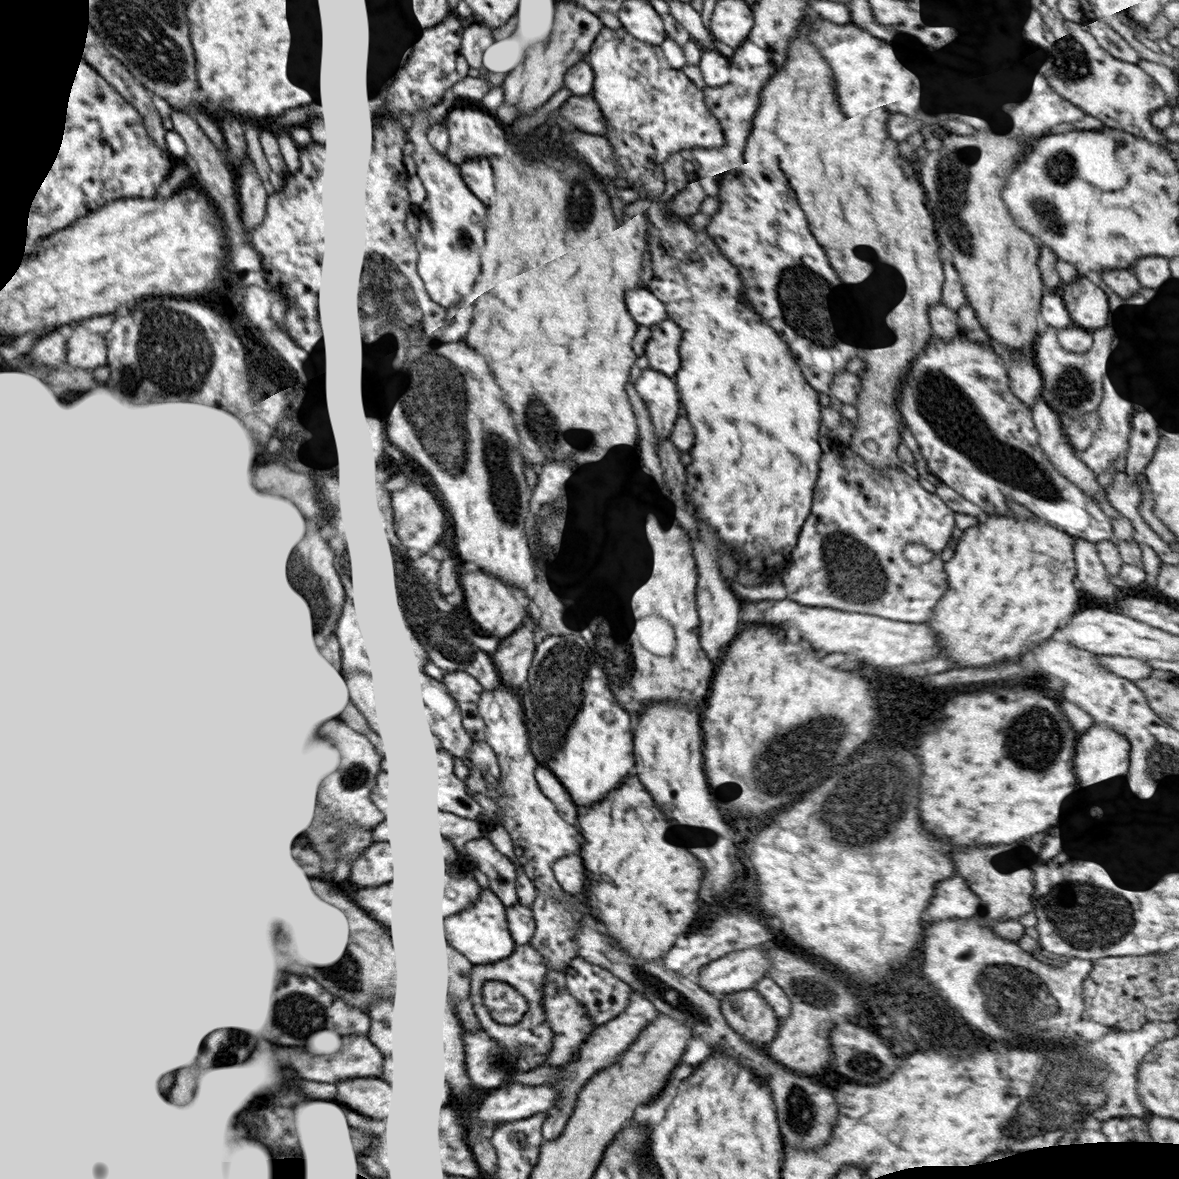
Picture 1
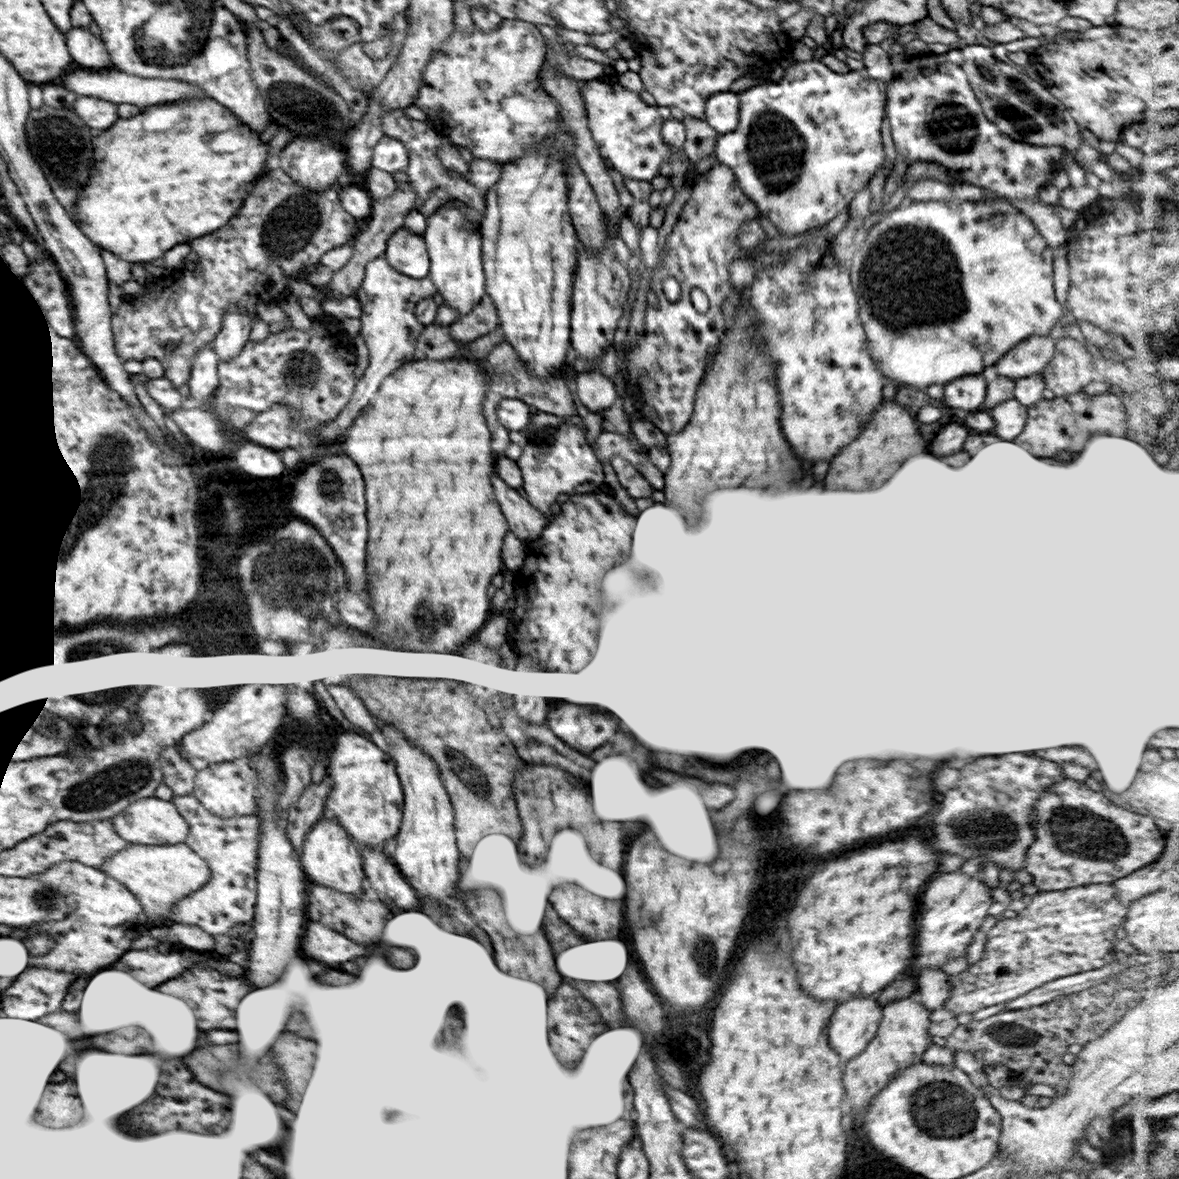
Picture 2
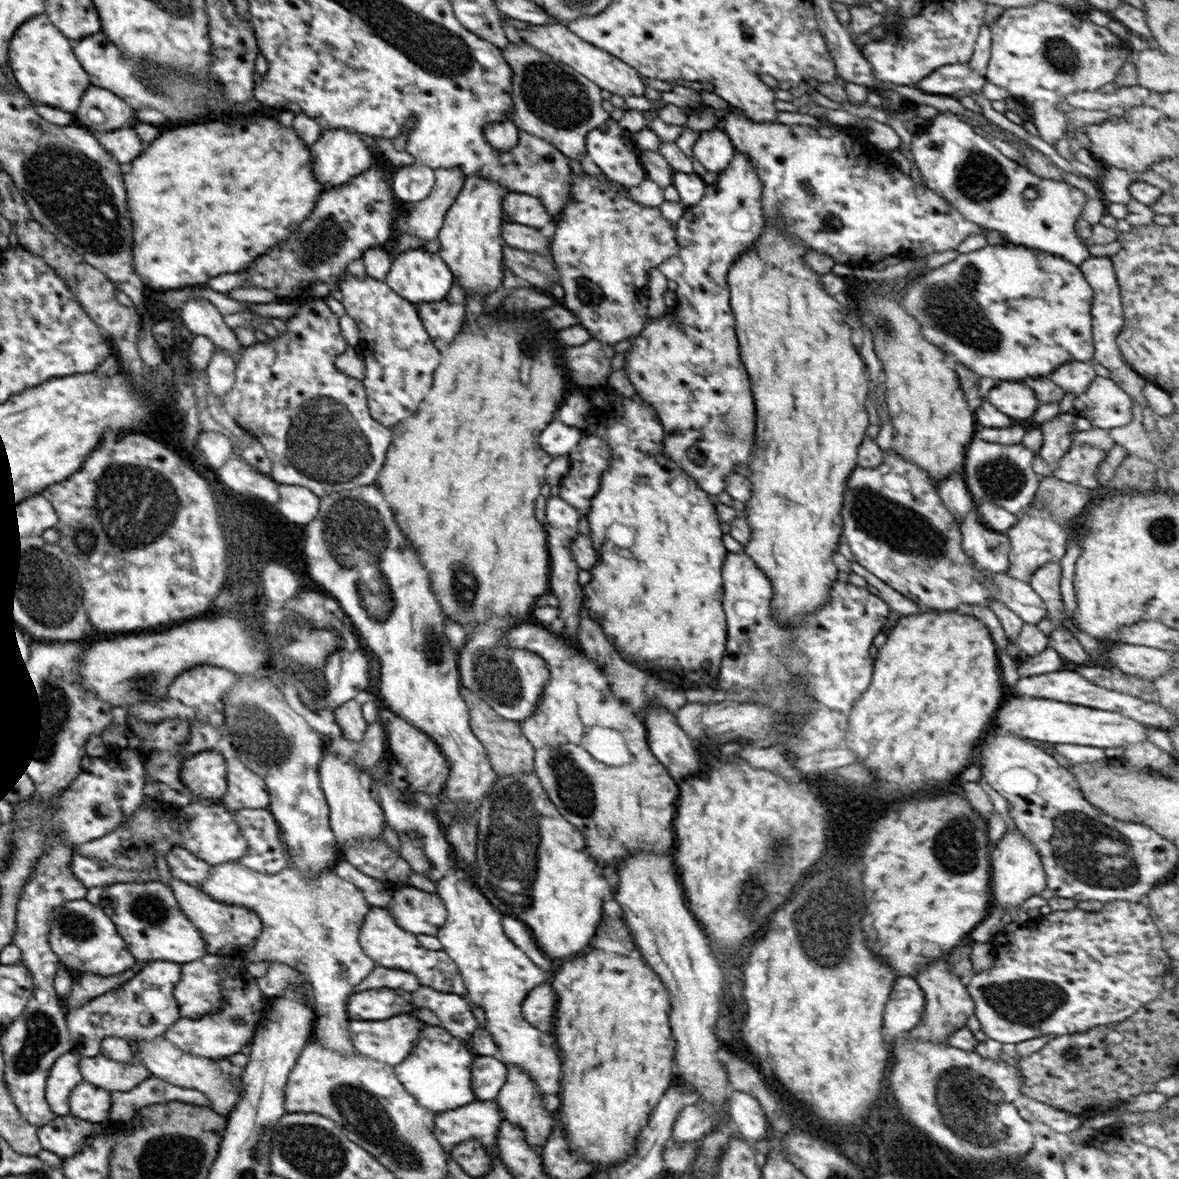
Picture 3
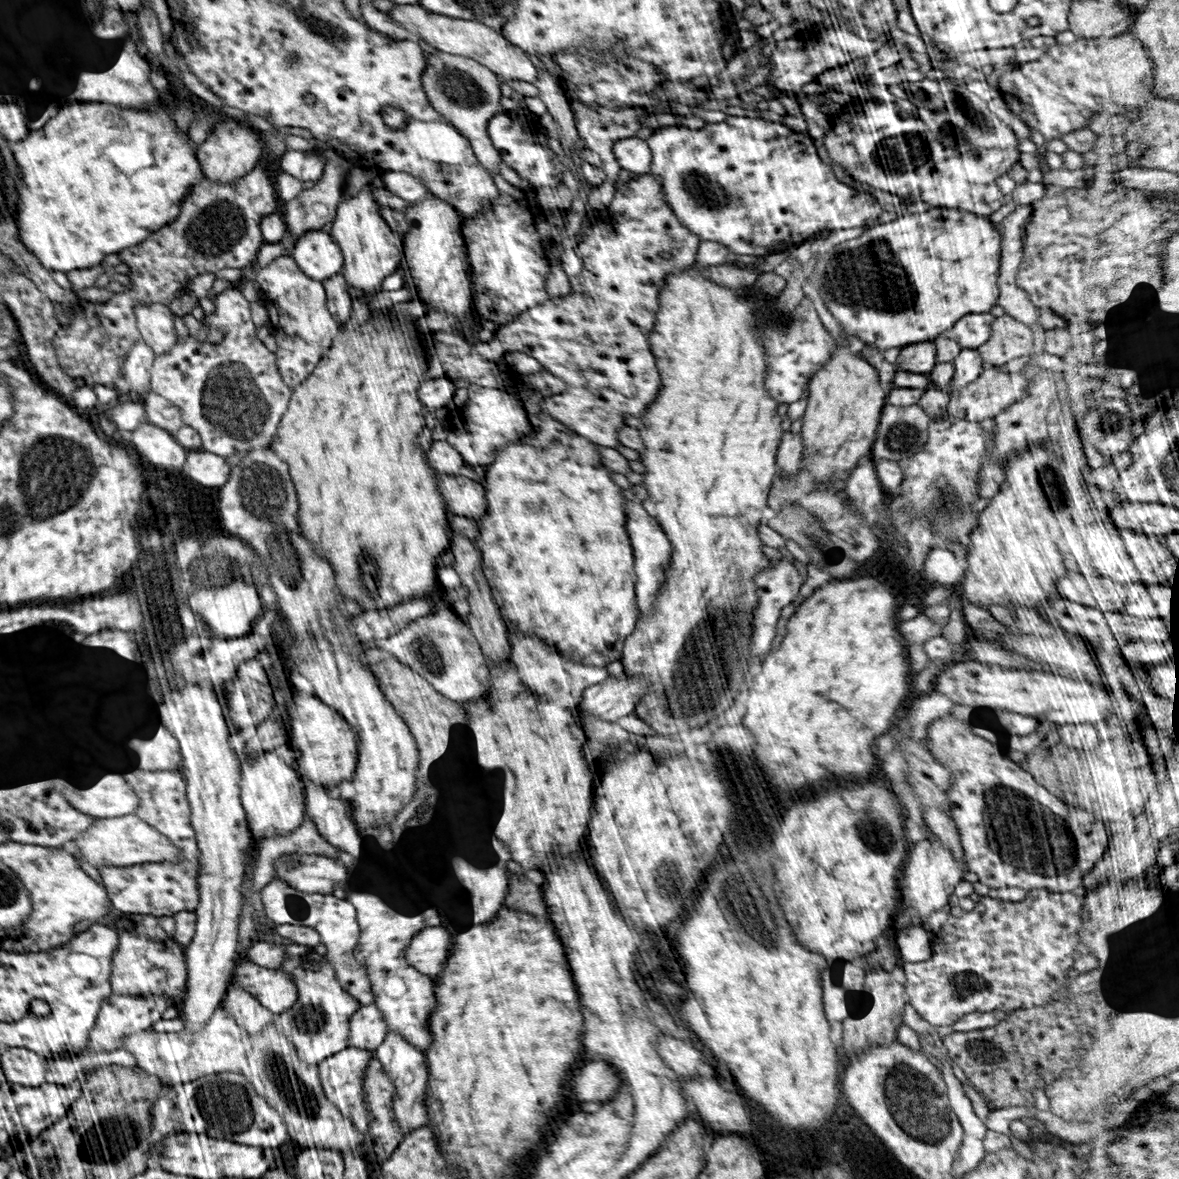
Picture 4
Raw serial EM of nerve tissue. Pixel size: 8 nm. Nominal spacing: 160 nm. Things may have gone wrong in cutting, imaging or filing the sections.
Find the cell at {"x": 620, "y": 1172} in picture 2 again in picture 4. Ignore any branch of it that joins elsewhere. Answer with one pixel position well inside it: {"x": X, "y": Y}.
{"x": 593, "y": 1084}

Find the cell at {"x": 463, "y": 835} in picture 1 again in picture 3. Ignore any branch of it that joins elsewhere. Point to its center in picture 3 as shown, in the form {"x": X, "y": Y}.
{"x": 380, "y": 978}

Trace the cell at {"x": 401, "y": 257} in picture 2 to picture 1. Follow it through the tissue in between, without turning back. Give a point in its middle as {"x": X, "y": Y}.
{"x": 471, "y": 133}

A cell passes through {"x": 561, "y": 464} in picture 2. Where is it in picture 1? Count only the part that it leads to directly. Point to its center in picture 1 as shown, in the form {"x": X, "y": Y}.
{"x": 663, "y": 354}

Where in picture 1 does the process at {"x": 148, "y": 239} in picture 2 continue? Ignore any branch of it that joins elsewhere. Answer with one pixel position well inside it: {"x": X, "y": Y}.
{"x": 261, "y": 38}

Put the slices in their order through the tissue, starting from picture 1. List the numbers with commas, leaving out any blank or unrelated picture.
1, 3, 4, 2

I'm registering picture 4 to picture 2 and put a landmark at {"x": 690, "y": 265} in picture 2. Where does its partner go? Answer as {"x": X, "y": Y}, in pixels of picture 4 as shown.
{"x": 622, "y": 270}

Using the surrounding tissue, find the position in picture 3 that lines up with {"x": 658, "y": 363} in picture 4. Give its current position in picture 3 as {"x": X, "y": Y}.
{"x": 740, "y": 384}

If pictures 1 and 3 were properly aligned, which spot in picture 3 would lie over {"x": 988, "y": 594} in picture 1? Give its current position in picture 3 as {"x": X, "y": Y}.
{"x": 916, "y": 679}

